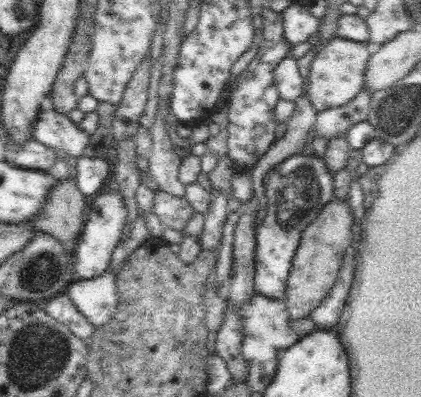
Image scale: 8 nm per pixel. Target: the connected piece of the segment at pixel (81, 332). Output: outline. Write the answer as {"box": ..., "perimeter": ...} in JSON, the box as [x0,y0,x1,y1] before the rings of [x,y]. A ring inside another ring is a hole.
{"box":[43,294,95,344],"perimeter":[[[66,294],[55,295],[49,301],[43,303],[46,312],[52,318],[62,322],[70,330],[80,337],[86,344],[92,342],[92,333],[95,327],[92,323],[72,304],[72,299]]]}

